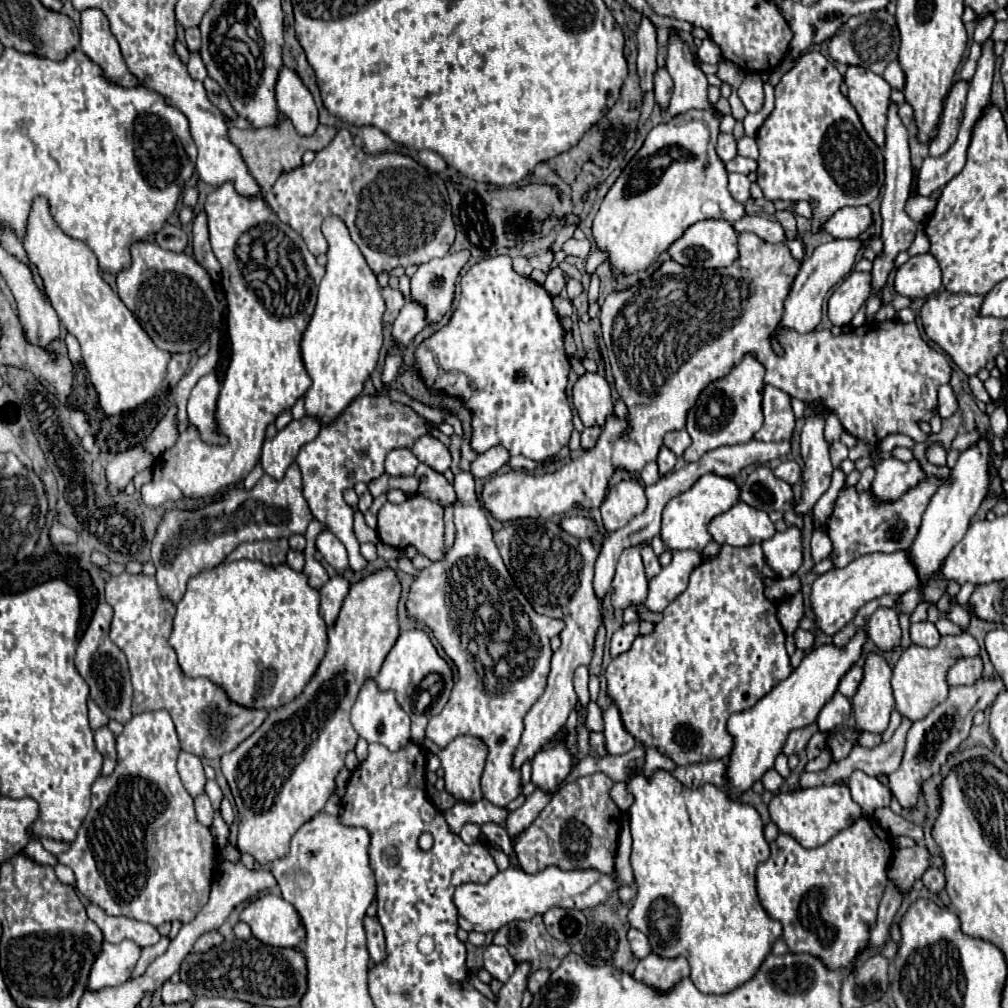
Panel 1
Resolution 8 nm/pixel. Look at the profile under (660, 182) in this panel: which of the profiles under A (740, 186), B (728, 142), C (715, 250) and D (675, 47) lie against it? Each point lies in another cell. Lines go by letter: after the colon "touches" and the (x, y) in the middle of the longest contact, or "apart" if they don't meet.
A: touches (730, 192)
B: touches (716, 150)
C: touches (695, 223)
D: touches (690, 109)

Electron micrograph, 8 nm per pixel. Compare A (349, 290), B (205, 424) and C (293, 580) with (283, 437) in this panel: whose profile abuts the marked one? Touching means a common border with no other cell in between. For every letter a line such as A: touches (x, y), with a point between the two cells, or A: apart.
A: touches (317, 416)
B: apart
C: apart

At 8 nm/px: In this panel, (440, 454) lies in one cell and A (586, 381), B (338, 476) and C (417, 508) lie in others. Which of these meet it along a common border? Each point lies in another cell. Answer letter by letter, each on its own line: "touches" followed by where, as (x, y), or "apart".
A: apart
B: touches (417, 439)
C: apart

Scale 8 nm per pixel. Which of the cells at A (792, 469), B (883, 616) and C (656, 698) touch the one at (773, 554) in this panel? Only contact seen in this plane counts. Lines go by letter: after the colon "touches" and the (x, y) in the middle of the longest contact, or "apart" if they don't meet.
A: apart
B: apart
C: touches (767, 563)

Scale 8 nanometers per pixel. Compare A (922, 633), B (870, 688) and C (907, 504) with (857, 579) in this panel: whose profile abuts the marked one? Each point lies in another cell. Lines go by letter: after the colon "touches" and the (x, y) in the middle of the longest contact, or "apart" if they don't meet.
A: apart
B: apart
C: touches (870, 554)

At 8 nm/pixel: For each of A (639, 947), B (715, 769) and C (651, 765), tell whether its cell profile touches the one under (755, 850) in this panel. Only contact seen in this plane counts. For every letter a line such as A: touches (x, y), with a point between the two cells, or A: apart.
A: touches (643, 934)
B: touches (714, 784)
C: touches (654, 771)

